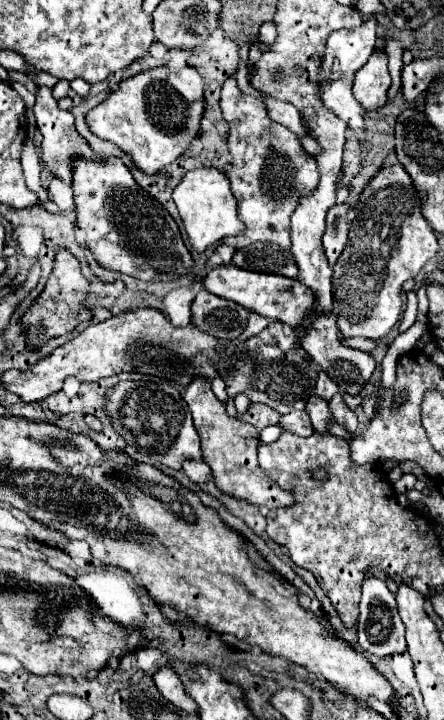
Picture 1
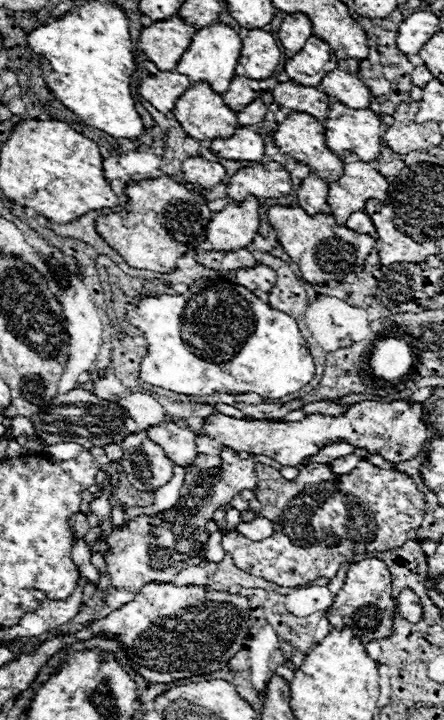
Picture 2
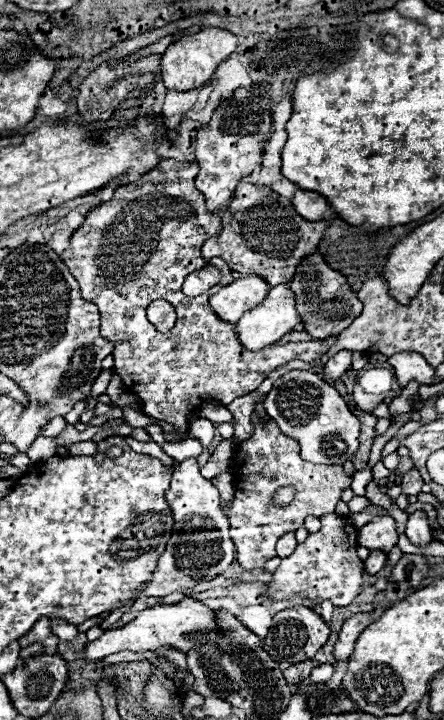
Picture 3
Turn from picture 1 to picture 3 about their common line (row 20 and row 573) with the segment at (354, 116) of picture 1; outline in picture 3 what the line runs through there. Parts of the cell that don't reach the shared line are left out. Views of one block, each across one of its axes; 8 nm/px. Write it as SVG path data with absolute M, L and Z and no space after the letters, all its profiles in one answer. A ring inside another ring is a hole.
M374 550L370 552L370 556L364 560L364 572L374 576L378 574L382 568L384 568L384 562L386 562L386 554L380 552L380 550Z

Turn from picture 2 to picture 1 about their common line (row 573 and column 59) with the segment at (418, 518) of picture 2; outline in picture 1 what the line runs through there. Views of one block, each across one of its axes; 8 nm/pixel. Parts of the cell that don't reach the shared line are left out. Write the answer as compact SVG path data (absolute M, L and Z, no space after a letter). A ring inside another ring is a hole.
M58 248L52 274L50 274L42 294L32 302L32 306L24 312L24 316L20 320L20 324L26 332L30 350L34 350L36 346L44 346L52 338L58 338L58 336L72 332L82 322L92 320L94 314L86 304L88 288L90 288L90 280L82 274L78 258L68 248Z

